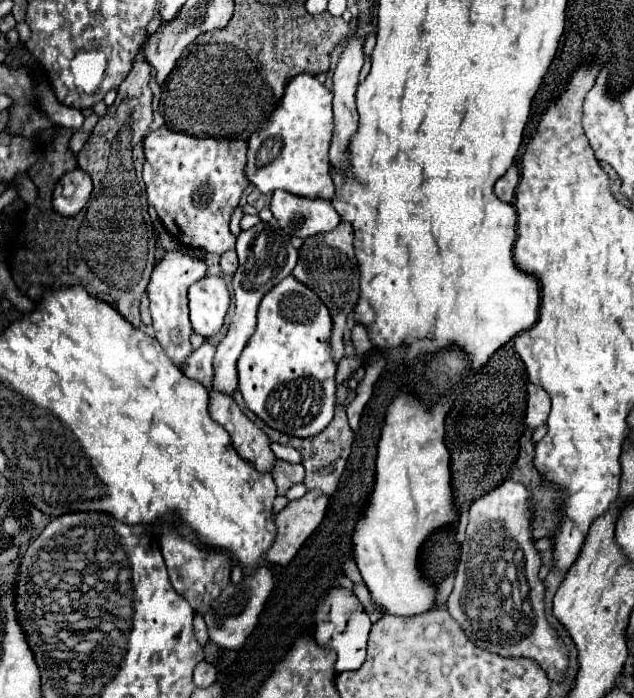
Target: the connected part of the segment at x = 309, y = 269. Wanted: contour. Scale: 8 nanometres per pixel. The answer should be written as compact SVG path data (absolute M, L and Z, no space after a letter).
M340 222L332 232L326 234L316 234L304 240L304 244L298 250L298 264L292 270L292 276L306 284L312 292L318 294L318 298L328 306L332 314L332 356L334 362L338 364L344 358L344 344L342 344L342 334L346 326L348 314L354 310L358 294L360 294L360 272L358 272L358 262L354 256L354 232L348 222Z

